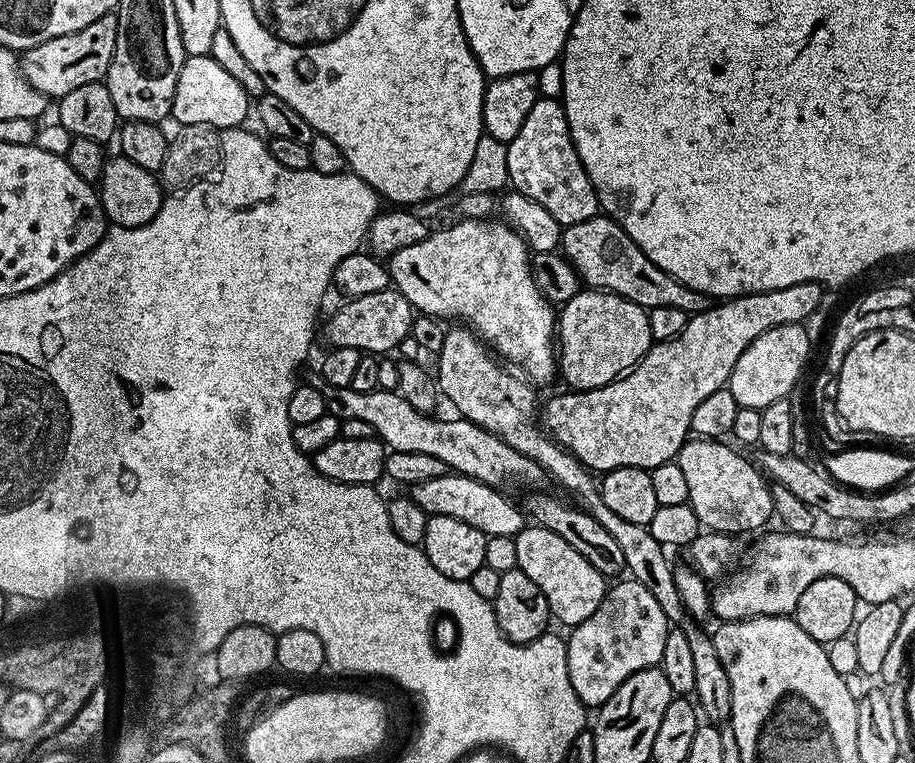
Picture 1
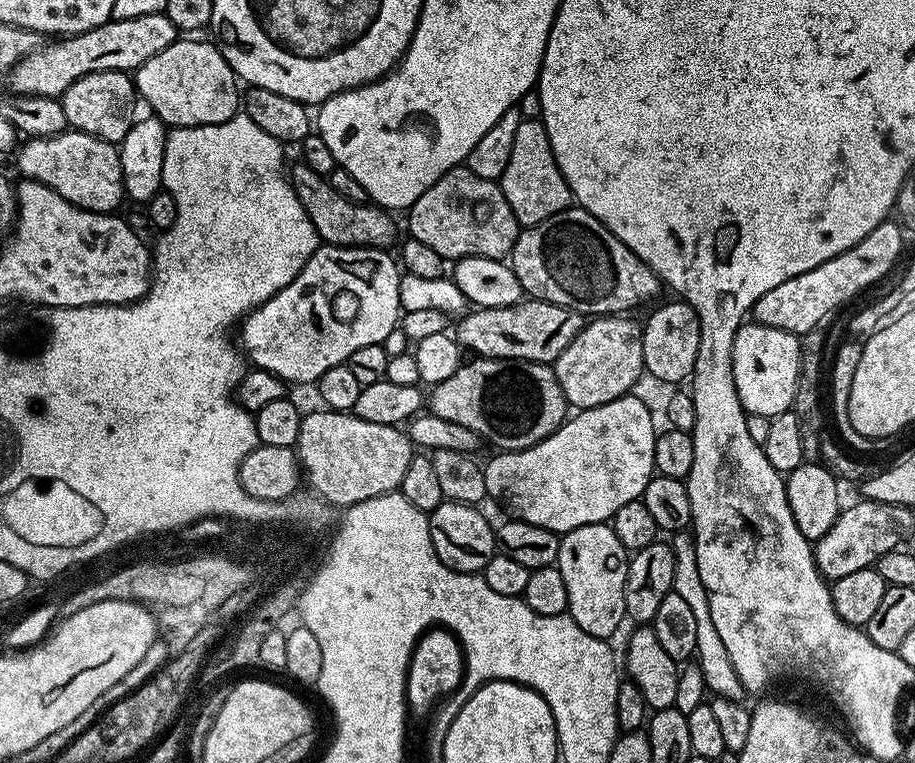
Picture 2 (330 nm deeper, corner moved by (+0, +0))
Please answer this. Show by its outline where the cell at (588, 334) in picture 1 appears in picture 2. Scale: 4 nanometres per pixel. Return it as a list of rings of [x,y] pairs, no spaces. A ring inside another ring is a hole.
[[[609,314],[589,319],[584,329],[562,350],[562,354],[554,365],[556,377],[564,391],[564,398],[573,409],[593,408],[602,406],[619,396],[629,395],[636,384],[636,379],[644,372],[644,359],[642,358],[643,327],[635,324],[628,314]]]

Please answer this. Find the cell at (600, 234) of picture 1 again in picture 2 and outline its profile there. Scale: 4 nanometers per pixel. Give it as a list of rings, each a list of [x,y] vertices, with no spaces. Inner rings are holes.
[[[579,206],[562,210],[554,214],[554,218],[546,218],[546,222],[524,228],[514,242],[510,263],[518,282],[531,299],[548,300],[551,304],[587,314],[592,318],[627,313],[632,310],[628,308],[636,308],[639,304],[654,299],[660,288],[662,289],[662,281],[652,268],[639,260],[634,250],[626,247],[601,220]]]

